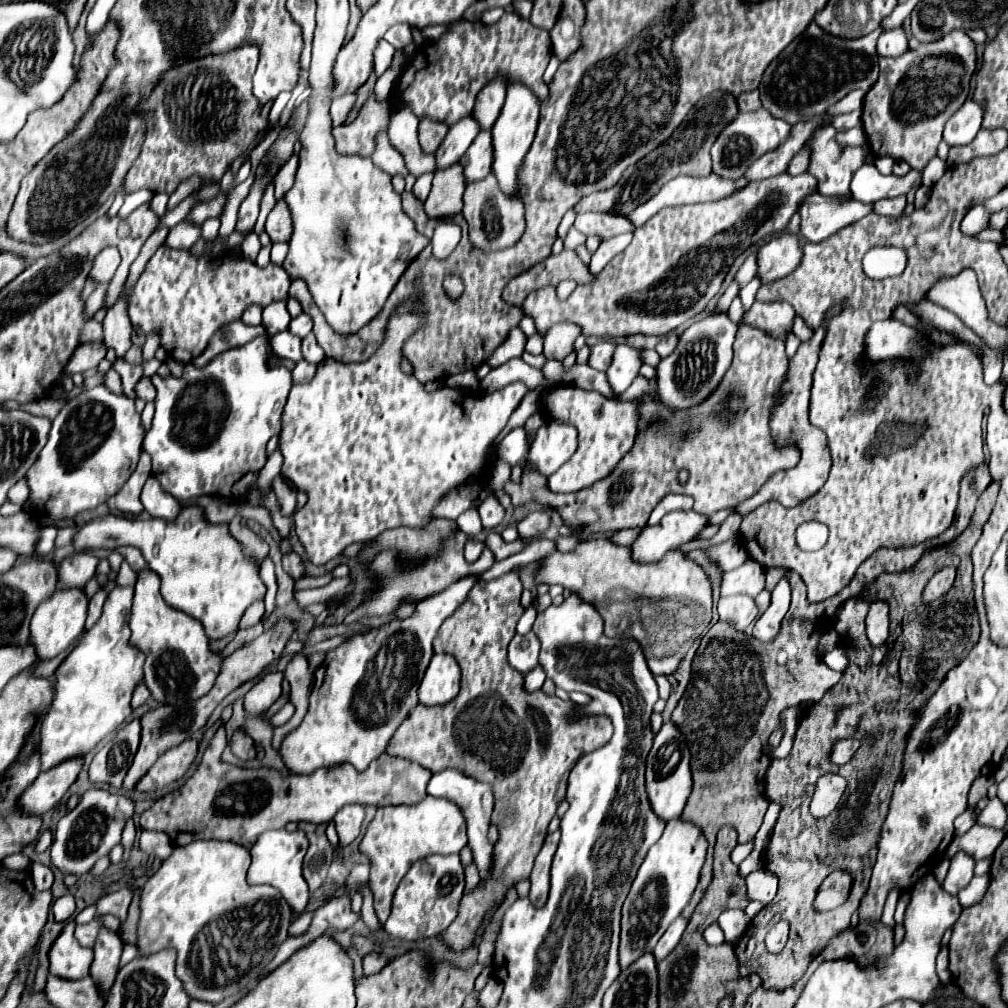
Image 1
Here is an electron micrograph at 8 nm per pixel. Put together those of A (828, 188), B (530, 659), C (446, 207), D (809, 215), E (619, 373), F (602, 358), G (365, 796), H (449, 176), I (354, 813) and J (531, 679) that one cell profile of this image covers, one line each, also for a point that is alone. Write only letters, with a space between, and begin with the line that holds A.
A
B
C H
D
E
F
G
I
J

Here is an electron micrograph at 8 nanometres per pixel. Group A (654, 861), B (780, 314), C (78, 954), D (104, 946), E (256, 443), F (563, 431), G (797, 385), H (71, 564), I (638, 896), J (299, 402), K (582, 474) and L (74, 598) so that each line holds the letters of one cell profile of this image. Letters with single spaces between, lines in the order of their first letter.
A I
B
C
D
E
F
G
H
J
K
L

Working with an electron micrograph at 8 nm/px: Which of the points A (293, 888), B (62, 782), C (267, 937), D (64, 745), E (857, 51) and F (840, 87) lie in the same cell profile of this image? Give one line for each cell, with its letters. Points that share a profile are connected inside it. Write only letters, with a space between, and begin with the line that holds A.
A
B
C
D
E F

